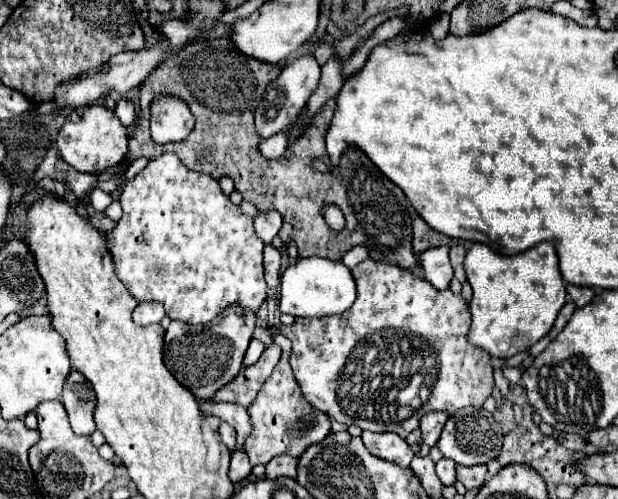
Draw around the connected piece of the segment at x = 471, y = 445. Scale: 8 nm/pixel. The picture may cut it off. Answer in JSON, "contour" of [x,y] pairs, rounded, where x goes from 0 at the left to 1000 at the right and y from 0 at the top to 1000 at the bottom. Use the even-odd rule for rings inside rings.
{"contour":[[[752,818],[752,822],[736,826],[723,842],[723,850],[720,850],[717,866],[714,866],[714,878],[707,886],[707,898],[714,902],[714,910],[720,918],[736,922],[746,934],[788,930],[788,926],[794,926],[798,918],[807,914],[811,894],[814,894],[814,862],[811,862],[811,850],[785,818],[778,818],[778,822],[772,822],[772,818]]]}

